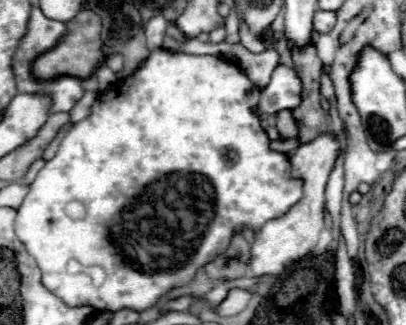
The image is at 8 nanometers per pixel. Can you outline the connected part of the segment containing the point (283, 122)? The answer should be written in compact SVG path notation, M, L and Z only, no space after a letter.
M282 110L276 114L276 128L280 130L282 138L294 138L298 136L298 122L292 116L290 110Z

